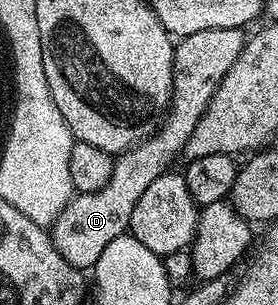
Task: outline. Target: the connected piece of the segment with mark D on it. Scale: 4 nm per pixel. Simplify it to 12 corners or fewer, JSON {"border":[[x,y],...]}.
{"border":[[237,27],[175,42],[162,126],[115,158],[96,193],[49,228],[64,261],[93,268],[129,232],[136,201],[182,155],[247,40]]}

